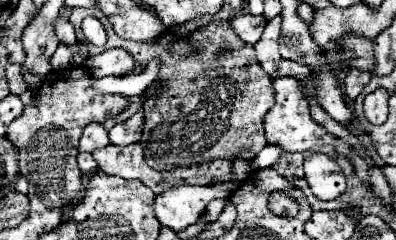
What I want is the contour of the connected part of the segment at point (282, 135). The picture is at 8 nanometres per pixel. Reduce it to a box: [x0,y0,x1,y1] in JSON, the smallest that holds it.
[264,77,336,151]

